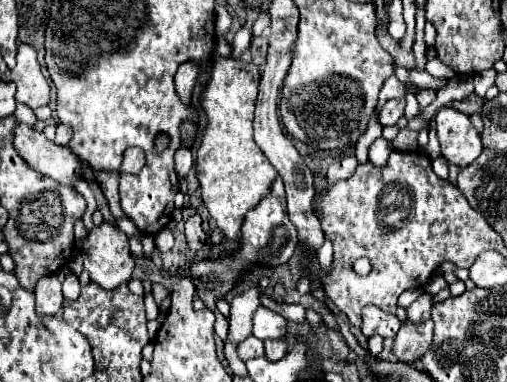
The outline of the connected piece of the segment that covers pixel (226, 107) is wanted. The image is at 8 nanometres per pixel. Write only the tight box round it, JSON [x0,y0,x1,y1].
[196,57,278,239]

